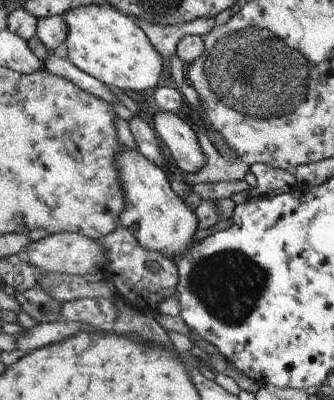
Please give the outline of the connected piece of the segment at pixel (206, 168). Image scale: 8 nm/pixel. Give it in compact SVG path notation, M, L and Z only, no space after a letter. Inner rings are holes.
M190 122L190 128L197 136L198 144L206 158L206 164L196 173L187 173L182 176L182 181L189 187L197 183L234 182L243 180L244 175L249 172L249 165L244 162L228 162L221 160L219 153L207 138L206 132L199 130L194 123Z

